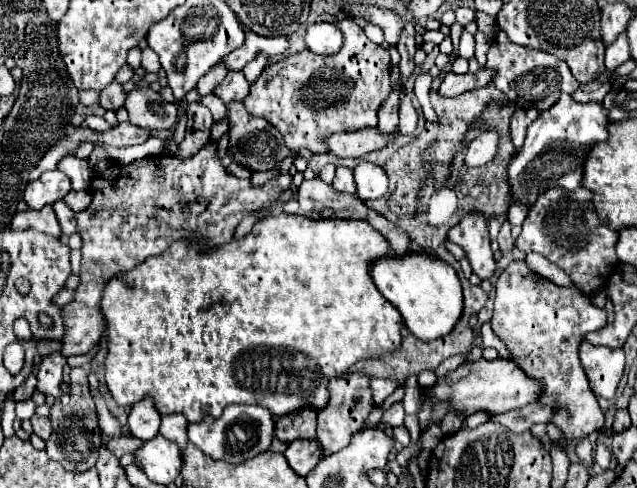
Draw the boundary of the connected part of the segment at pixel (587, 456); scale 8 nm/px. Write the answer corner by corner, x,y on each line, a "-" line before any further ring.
584,438
579,441
576,445
575,452
582,462
587,461
587,464
591,464
593,459
593,446
588,438

